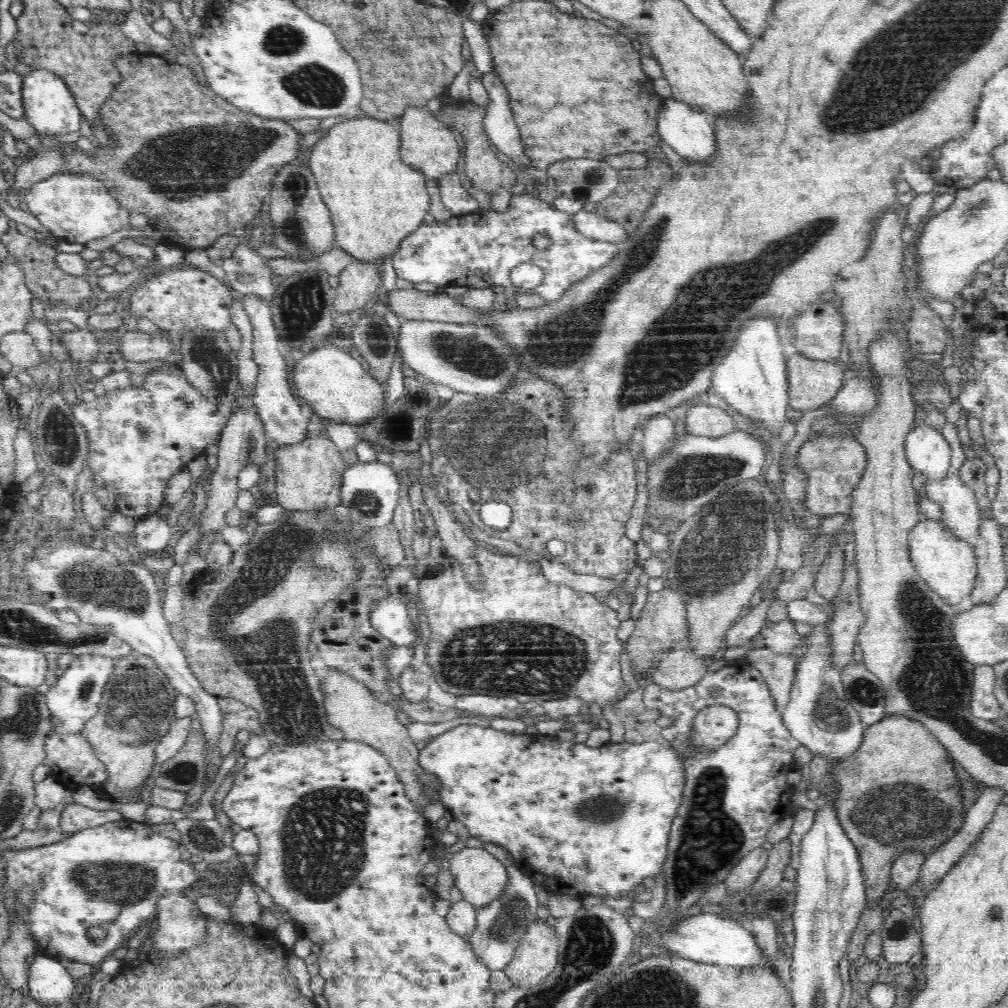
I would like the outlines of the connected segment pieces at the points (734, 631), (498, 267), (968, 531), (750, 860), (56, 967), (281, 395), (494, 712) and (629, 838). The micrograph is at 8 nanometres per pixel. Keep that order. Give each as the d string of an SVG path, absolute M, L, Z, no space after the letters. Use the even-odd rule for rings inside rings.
M763 596L760 604L754 608L748 608L736 624L726 631L727 646L742 646L760 633L760 630L766 626L767 610L768 606L764 606Z
M530 189L514 195L506 214L480 212L453 215L448 220L422 223L418 230L408 236L396 254L392 254L397 278L410 282L432 283L443 286L466 286L468 288L506 287L510 285L510 272L518 264L530 263L544 271L544 280L531 292L539 294L547 303L557 300L561 294L588 276L594 269L608 264L616 256L616 243L592 240L578 229L574 230L568 214L554 210L554 206L542 202ZM535 234L547 234L553 244L547 249L536 249L532 245Z
M956 474L928 483L925 491L929 499L942 507L942 514L937 520L942 521L955 536L973 542L978 536L981 518L974 491L965 486Z
M763 846L752 850L740 863L730 870L725 881L729 893L740 893L750 890L756 883L760 872L764 870L769 856L769 847Z
M35 954L27 972L27 994L45 1004L59 1005L76 990L77 981L54 959Z
M253 294L242 295L243 308L253 327L253 357L260 368L253 396L256 415L264 424L265 433L269 439L276 441L280 445L303 441L307 437L306 429L314 419L308 419L308 416L302 414L302 408L298 405L297 396L292 396L292 388L290 388L290 382L288 382L290 372L288 372L286 362L280 356L276 344L279 338L277 336L278 331L274 326L271 307Z
M470 694L466 696L458 696L456 707L464 712L478 712L474 716L482 716L485 719L491 719L498 716L510 716L512 714L504 714L510 712L518 706L519 702L512 698L496 698L484 694Z
M458 725L430 740L419 751L421 769L435 773L440 784L440 800L448 807L448 815L468 828L470 835L482 843L494 843L507 851L514 865L518 867L534 884L542 886L549 895L562 895L578 898L582 894L590 896L612 896L612 898L628 898L630 890L640 884L644 878L662 872L664 860L668 856L668 840L672 824L677 818L677 812L683 799L683 788L686 778L684 759L672 745L654 739L640 744L607 742L600 748L588 747L584 743L560 740L552 735L512 734L497 731L492 727L478 725Z

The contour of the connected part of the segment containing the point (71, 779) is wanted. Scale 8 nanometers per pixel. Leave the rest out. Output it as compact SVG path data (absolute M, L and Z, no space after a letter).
M84 733L78 734L50 734L44 742L46 758L41 762L50 768L49 776L56 782L63 784L69 790L80 790L80 786L88 786L94 792L101 794L107 774L102 761L95 755L92 745L87 741Z

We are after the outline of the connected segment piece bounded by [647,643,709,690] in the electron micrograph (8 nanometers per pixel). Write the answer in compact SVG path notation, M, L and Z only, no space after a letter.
M686 643L663 656L647 680L664 689L680 690L695 685L708 674L706 667L704 659L693 654Z

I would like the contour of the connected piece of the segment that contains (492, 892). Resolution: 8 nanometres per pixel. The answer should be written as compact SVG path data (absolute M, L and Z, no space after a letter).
M464 848L447 862L462 899L476 910L500 898L510 882L507 868L483 848Z

